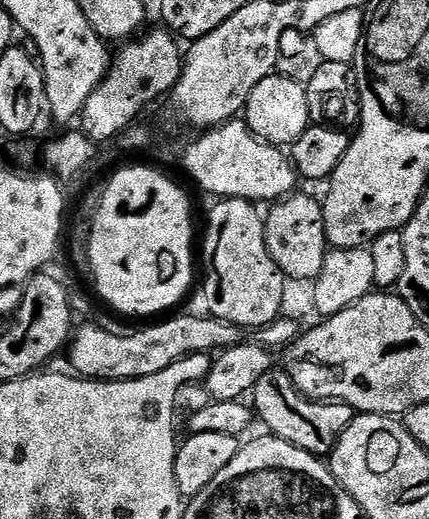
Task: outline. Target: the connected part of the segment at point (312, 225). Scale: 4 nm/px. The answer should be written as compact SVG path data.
M291 193L275 202L269 212L265 212L266 244L270 256L276 261L282 274L287 279L315 280L324 268L324 261L328 252L325 235L324 213L322 204L310 195Z

